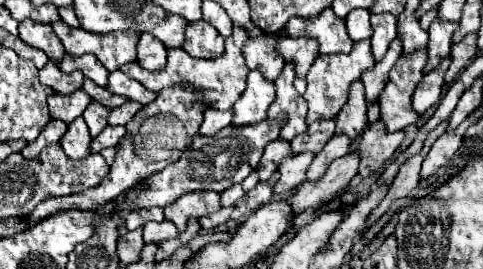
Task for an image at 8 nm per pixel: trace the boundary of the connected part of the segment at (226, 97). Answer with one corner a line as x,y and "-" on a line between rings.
235,26
233,28
233,34
227,38
225,42
225,52
223,56
215,58
215,60
199,60
199,58
191,58
187,56
187,52
183,52
181,48
173,50
173,48
167,48
167,64
163,70
159,72
149,72
145,68
141,68
137,62
131,62
131,64
125,64
123,68
119,68
123,74
135,78
137,82
141,82
147,90
151,92
159,92
167,86
173,86
173,84
193,84
197,88
203,90
203,98
205,98
205,108
217,108
217,110
229,110
237,100
239,96
245,92
245,86
247,86
247,74
249,74
249,68
245,66
243,62
243,54
241,54
241,46
243,42
247,40
247,32
243,32
243,28

